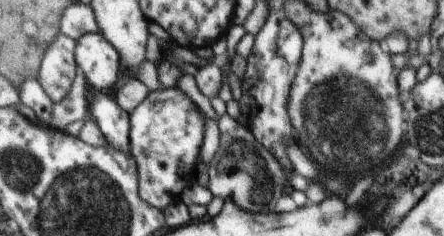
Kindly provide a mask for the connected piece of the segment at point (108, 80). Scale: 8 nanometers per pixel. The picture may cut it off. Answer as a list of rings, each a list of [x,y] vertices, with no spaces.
[[[101,33],[86,34],[76,41],[75,60],[88,85],[98,91],[110,89],[122,71],[118,50]]]

